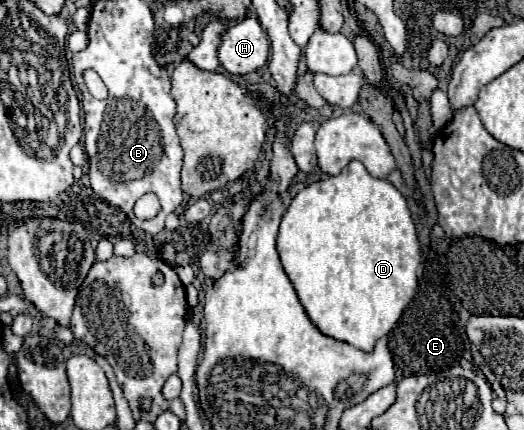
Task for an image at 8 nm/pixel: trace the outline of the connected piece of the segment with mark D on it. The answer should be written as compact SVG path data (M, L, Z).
M360 161L348 163L348 167L344 167L344 171L336 177L328 177L328 179L322 179L318 183L310 183L304 191L300 191L292 199L290 207L286 209L286 213L282 217L276 247L278 247L278 253L280 253L282 267L288 275L288 279L292 281L294 289L296 289L296 295L298 295L302 307L306 309L306 315L318 327L318 331L332 337L332 339L336 339L336 341L348 343L348 345L352 345L352 347L356 347L364 353L372 353L376 341L386 337L392 331L392 327L398 323L402 311L406 309L406 305L410 303L410 299L414 297L414 291L418 287L417 271L420 269L422 257L420 251L418 251L418 237L416 237L416 229L414 229L412 217L410 217L410 211L406 207L406 199L402 197L402 193L390 181L376 179L376 177L368 175L368 171L364 169L364 165Z

